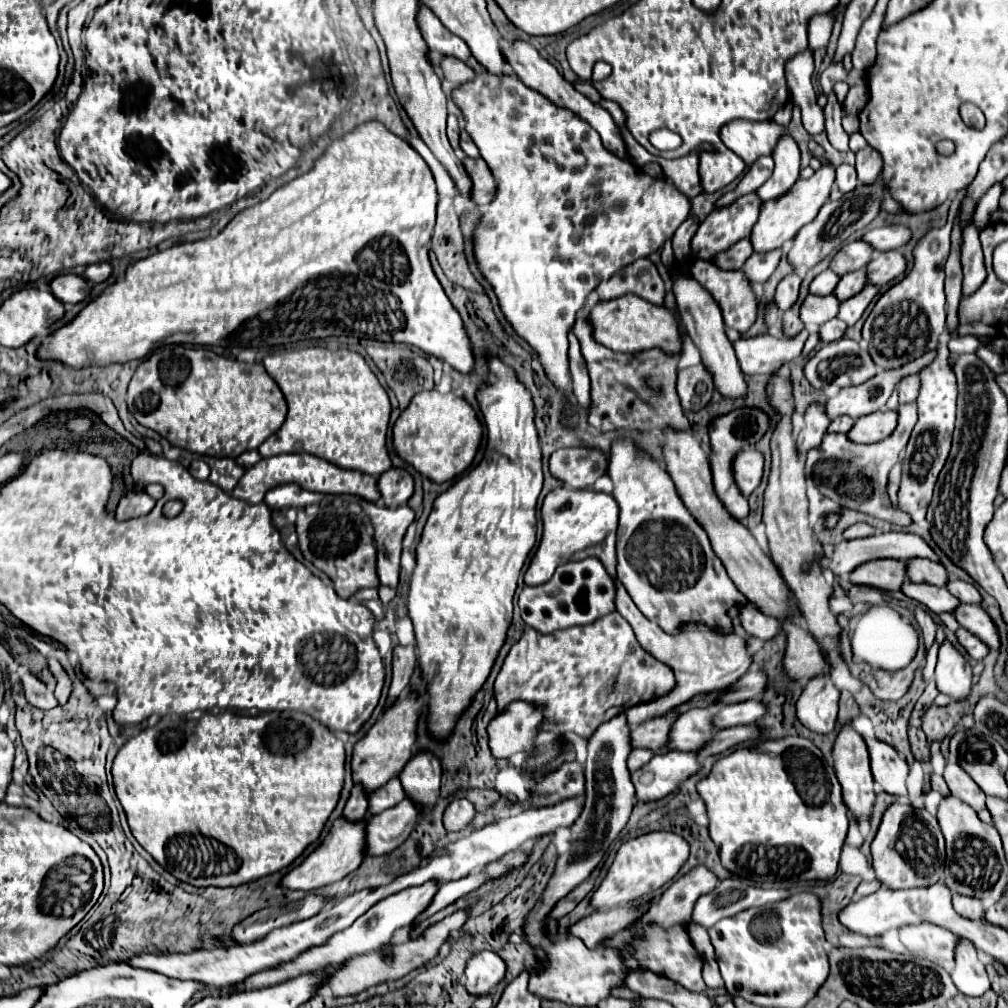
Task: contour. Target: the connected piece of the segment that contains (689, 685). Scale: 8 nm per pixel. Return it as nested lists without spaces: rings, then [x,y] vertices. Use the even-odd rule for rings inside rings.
[[[616,583],[616,611],[632,625],[634,635],[638,639],[638,643],[658,661],[666,663],[668,667],[672,667],[672,671],[676,673],[676,685],[674,689],[664,695],[662,699],[652,701],[650,707],[632,707],[628,709],[624,715],[630,721],[630,727],[640,725],[642,721],[654,717],[654,715],[664,715],[666,711],[670,711],[672,707],[688,701],[690,697],[694,697],[696,693],[712,693],[712,691],[722,691],[726,689],[726,685],[734,683],[740,675],[744,675],[752,663],[750,655],[746,653],[744,647],[744,639],[736,633],[720,633],[708,625],[704,625],[702,621],[696,623],[684,623],[678,627],[676,633],[666,633],[664,629],[660,629],[660,625],[656,625],[654,621],[650,621],[648,617],[644,617],[636,605],[632,605],[632,599],[628,597],[626,589],[622,583]]]

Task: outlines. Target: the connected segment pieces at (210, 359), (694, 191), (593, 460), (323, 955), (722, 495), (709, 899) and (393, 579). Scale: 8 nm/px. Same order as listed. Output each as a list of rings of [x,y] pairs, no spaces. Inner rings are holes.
[[[182,345],[160,347],[152,351],[136,369],[130,385],[128,385],[128,409],[136,417],[136,421],[156,433],[160,433],[168,443],[180,449],[188,449],[192,453],[210,455],[210,457],[238,457],[244,451],[258,449],[286,417],[286,401],[280,393],[280,387],[268,377],[262,363],[240,363],[234,359],[226,359],[208,349],[190,349]],[[156,393],[160,397],[158,407],[150,407],[144,401],[144,395]]]
[[[702,143],[700,149],[692,151],[690,155],[686,157],[680,157],[680,159],[674,159],[674,161],[668,161],[668,159],[662,159],[662,157],[656,157],[654,161],[658,161],[666,173],[666,177],[682,189],[682,193],[688,197],[688,199],[694,199],[696,195],[703,193],[703,189],[700,184],[700,177],[698,176],[698,161],[700,157],[700,151],[714,151],[710,143]]]
[[[594,447],[558,449],[550,457],[550,471],[564,485],[586,489],[608,469],[608,455]]]
[[[428,881],[428,885],[404,889],[400,893],[394,893],[394,895],[386,897],[384,901],[378,901],[364,915],[360,915],[348,929],[338,931],[324,945],[318,945],[318,947],[312,947],[312,949],[304,951],[300,957],[296,957],[296,961],[288,961],[288,963],[282,963],[278,967],[260,971],[260,973],[248,977],[248,981],[238,983],[240,985],[240,991],[262,989],[264,985],[276,985],[276,981],[284,981],[284,977],[298,977],[300,973],[312,973],[312,969],[324,969],[324,967],[340,965],[340,963],[348,961],[354,955],[364,955],[364,953],[370,953],[370,951],[378,951],[382,945],[390,943],[392,935],[398,929],[408,927],[420,915],[420,911],[424,911],[430,905],[436,889],[438,889],[438,885],[434,881]]]
[[[738,409],[738,411],[732,411],[724,417],[716,417],[710,425],[710,443],[712,443],[712,451],[714,451],[714,457],[712,457],[712,475],[714,475],[714,489],[716,489],[716,495],[718,499],[722,501],[722,505],[728,509],[728,513],[736,519],[736,521],[742,521],[746,515],[748,515],[748,501],[746,497],[736,489],[734,481],[732,481],[732,457],[746,449],[750,443],[750,439],[760,439],[762,433],[766,431],[768,427],[768,417],[758,411],[758,409]]]
[[[724,879],[718,887],[700,897],[692,919],[704,927],[712,927],[724,917],[732,917],[750,907],[762,907],[786,899],[790,893],[786,889],[758,889],[748,887],[738,879]]]
[[[360,501],[370,523],[374,527],[374,543],[378,551],[378,579],[380,585],[396,587],[400,571],[400,551],[406,527],[414,521],[414,511],[408,505],[396,509],[376,507],[368,501]]]

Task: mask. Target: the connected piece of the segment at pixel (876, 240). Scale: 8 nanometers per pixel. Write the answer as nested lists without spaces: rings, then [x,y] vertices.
[[[890,225],[890,227],[880,227],[880,229],[872,229],[868,231],[862,241],[872,245],[876,251],[890,251],[890,249],[898,249],[904,243],[908,243],[910,239],[910,231],[902,225]]]

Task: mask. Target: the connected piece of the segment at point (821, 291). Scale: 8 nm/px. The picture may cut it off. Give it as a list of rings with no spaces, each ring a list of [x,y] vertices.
[[[830,269],[828,271],[822,271],[818,277],[814,277],[814,281],[810,283],[810,293],[814,295],[830,295],[832,289],[836,287],[836,281],[840,277],[836,273],[832,273]]]

